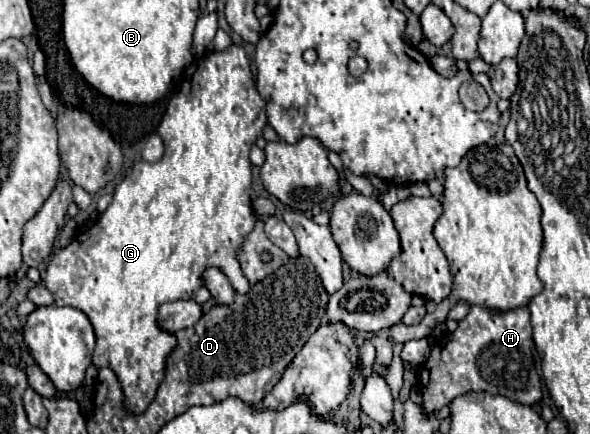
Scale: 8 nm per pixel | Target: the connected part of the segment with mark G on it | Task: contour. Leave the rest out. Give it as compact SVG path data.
M238 45L200 57L190 83L190 95L182 97L180 103L168 103L166 115L158 125L158 135L166 145L164 157L156 163L140 161L132 167L132 173L116 187L112 203L100 215L96 227L52 255L44 279L56 299L54 303L76 307L90 319L96 333L92 363L96 367L110 367L118 375L128 411L132 413L142 413L154 399L164 377L164 361L176 347L176 337L162 331L156 323L158 307L166 301L192 299L194 289L202 287L202 271L208 265L222 269L236 293L250 289L234 255L256 223L250 207L252 163L248 153L268 125L266 105L256 89L248 53Z

